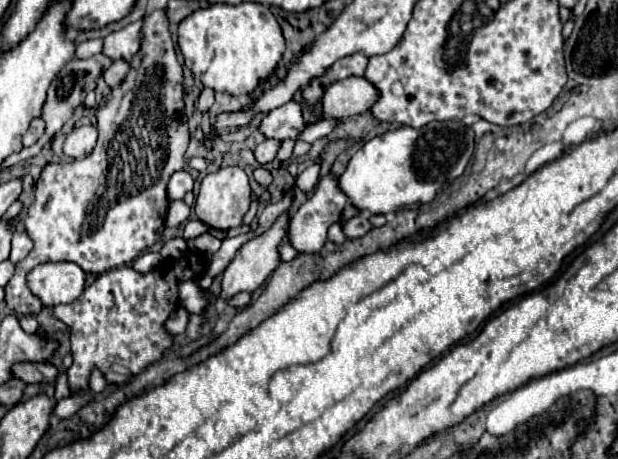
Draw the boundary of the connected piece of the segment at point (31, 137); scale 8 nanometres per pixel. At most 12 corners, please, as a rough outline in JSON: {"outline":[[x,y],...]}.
{"outline":[[34,119],[22,143],[28,147],[44,135],[44,121]]}

